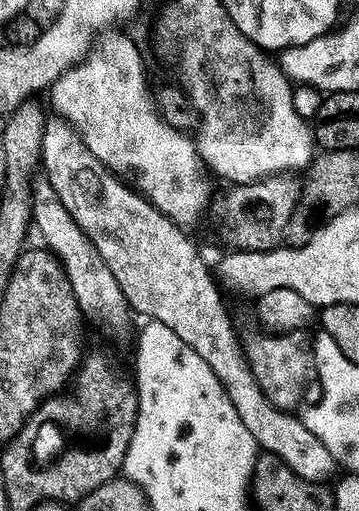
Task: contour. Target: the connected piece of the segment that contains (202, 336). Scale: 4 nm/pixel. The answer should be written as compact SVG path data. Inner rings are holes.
M57 115L49 116L43 127L41 143L41 168L45 169L45 180L48 180L62 205L71 213L71 217L105 259L106 265L118 280L129 308L144 315L146 319L158 321L169 327L184 343L197 351L202 359L218 376L227 397L233 403L238 417L245 424L250 435L254 436L257 446L263 451L278 455L295 474L301 475L304 481L327 482L338 466L323 446L322 441L303 423L303 420L287 410L274 408L266 399L265 393L258 387L256 376L252 373L243 346L238 346L236 331L228 315L228 311L218 291L219 286L196 246L188 239L189 234L179 228L172 220L155 208L143 194L126 187L113 170L105 167L96 156L92 155L79 133L66 120Z

